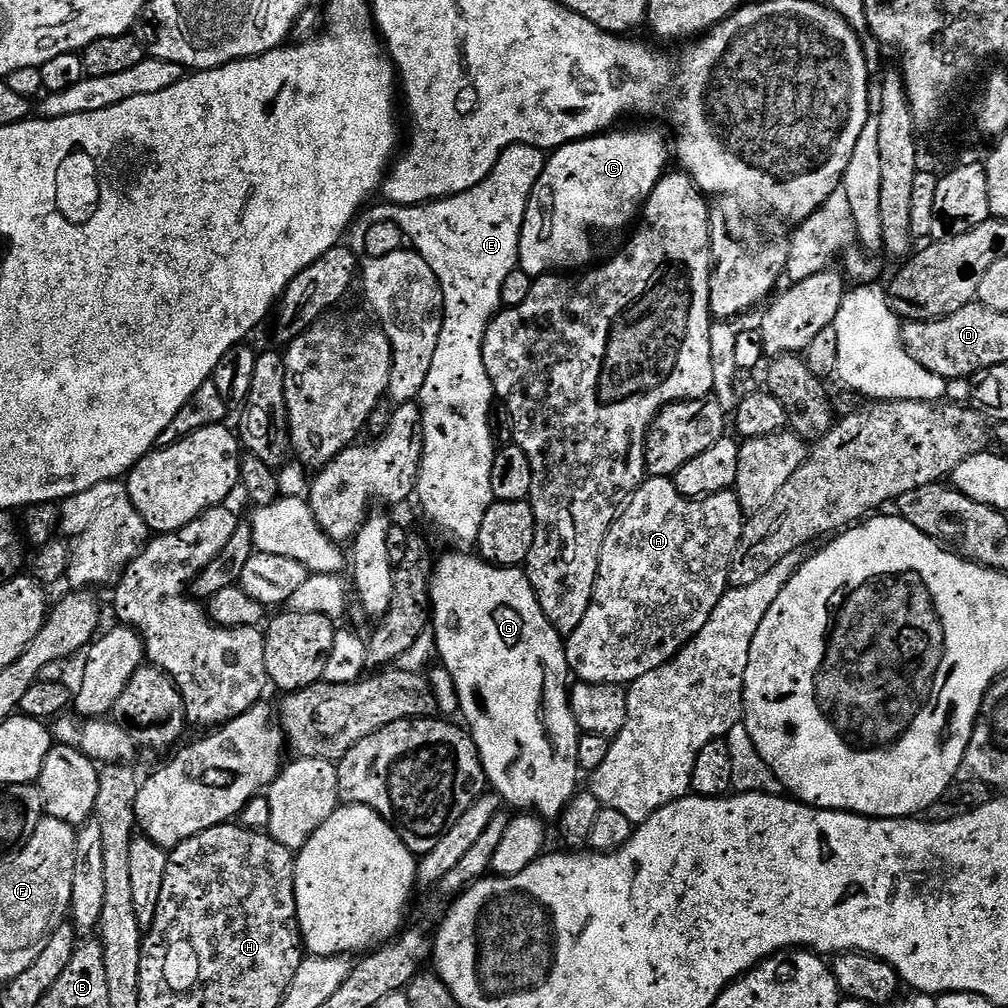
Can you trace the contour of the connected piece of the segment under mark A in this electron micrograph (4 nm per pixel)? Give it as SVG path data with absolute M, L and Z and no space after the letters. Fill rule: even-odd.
M652 476L645 479L644 483L636 489L634 495L629 499L621 510L619 516L608 527L606 538L602 542L602 554L598 558L598 574L596 585L590 606L586 610L586 618L566 637L566 658L568 659L568 671L577 681L586 684L633 684L642 674L650 674L650 670L658 670L662 665L669 664L682 649L694 639L710 622L710 614L714 614L714 606L722 602L722 598L728 593L728 571L732 565L734 550L738 550L738 542L744 533L746 517L740 500L735 491L729 490L719 492L713 496L706 496L699 500L691 500L689 496L678 494L675 483L666 476Z

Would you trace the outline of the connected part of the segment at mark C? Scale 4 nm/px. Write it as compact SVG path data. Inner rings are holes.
M656 128L616 131L620 130L589 136L587 140L573 140L572 143L555 149L545 159L542 174L526 206L526 218L520 235L518 268L526 274L535 278L560 274L565 270L587 269L597 259L596 252L602 251L611 242L612 235L622 231L628 223L631 225L641 215L648 195L654 190L654 186L658 186L669 167L670 144L669 141L668 144L664 141L663 134Z

